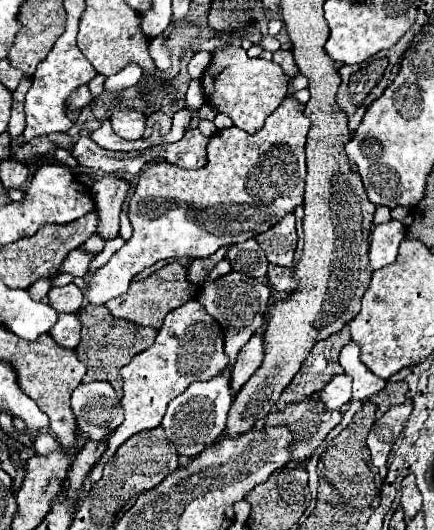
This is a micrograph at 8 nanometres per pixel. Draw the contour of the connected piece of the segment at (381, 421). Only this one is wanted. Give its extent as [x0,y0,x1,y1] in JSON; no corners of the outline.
[367,401,413,469]

